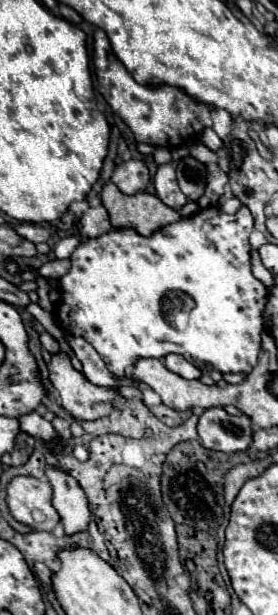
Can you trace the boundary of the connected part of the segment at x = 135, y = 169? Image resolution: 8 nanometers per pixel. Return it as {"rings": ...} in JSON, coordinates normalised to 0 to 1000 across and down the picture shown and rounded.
{"rings":[[[471,259],[457,265],[442,265],[435,272],[421,272],[406,278],[399,294],[450,314],[450,317],[486,317],[500,311],[522,311],[522,304],[536,301],[536,275],[522,272],[514,262]]]}

